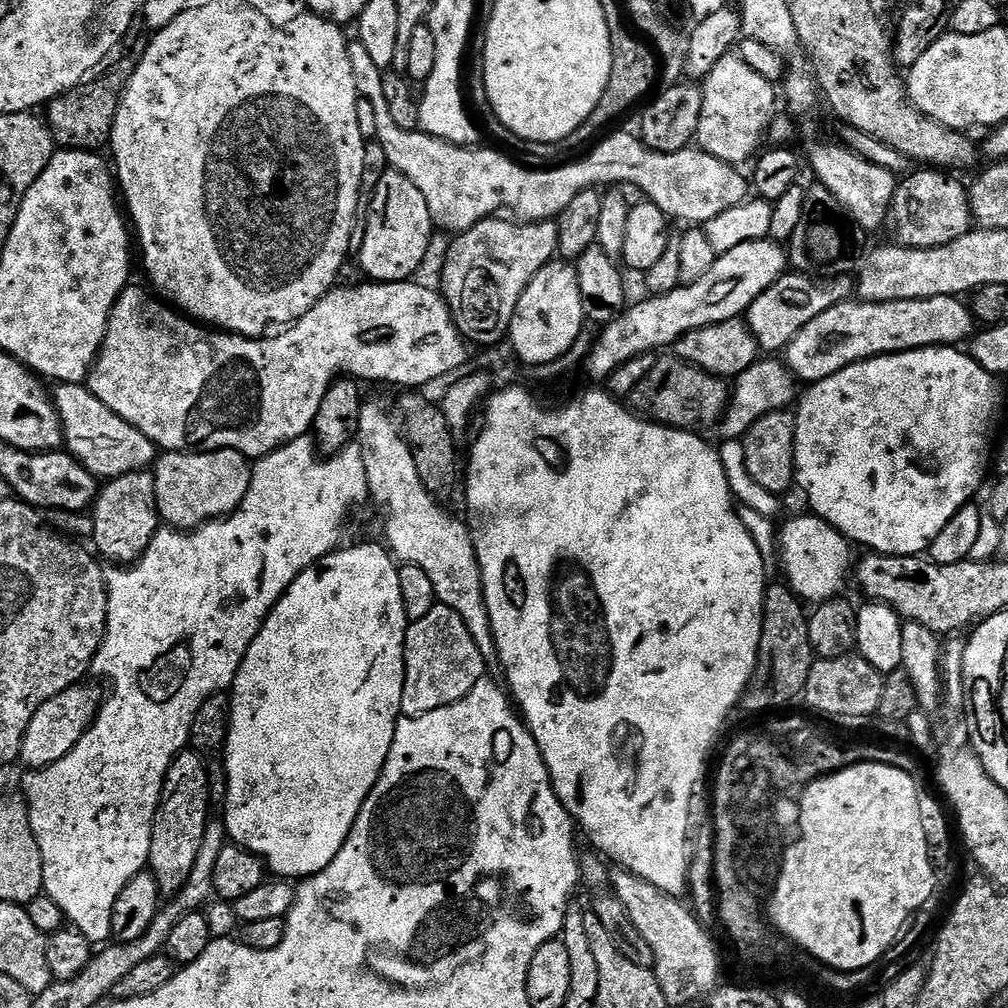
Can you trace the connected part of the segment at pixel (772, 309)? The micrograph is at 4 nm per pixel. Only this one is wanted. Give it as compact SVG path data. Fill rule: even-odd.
M785 274L748 307L746 323L765 353L780 354L787 349L798 330L802 330L802 326L814 322L818 314L830 310L834 305L851 301L853 296L854 280L851 275L834 276L827 282L821 282L811 276Z

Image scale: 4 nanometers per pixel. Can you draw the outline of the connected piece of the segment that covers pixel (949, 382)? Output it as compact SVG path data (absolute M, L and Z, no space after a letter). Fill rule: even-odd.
M956 346L915 348L909 352L893 352L891 356L875 356L873 360L863 360L849 364L838 374L811 385L808 393L799 401L800 409L795 409L796 418L796 482L795 487L804 491L813 513L826 521L831 528L841 532L844 539L853 545L865 544L865 549L881 556L918 556L927 553L938 534L958 514L958 510L973 499L972 495L984 484L988 472L988 443L996 428L996 415L1000 412L1000 384L997 377L978 366L976 359L967 351L959 352Z

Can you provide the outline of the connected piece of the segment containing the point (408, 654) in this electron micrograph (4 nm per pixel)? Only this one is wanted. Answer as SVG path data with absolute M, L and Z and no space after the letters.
M437 602L430 614L412 620L406 630L404 693L400 711L404 716L421 716L430 710L450 706L466 698L466 694L470 694L470 690L485 679L484 671L484 659L474 638L470 638L470 630L466 630L466 622L462 622L462 618L458 618L450 606Z

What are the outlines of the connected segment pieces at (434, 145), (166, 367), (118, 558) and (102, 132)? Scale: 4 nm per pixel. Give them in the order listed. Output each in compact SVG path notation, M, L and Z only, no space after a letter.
M359 42L349 43L348 53L356 91L374 106L375 143L386 150L389 165L406 174L406 178L422 190L426 206L430 206L433 225L437 229L445 228L451 234L470 230L478 222L503 213L500 212L503 208L508 211L505 213L524 222L559 217L578 194L588 188L599 189L600 184L629 184L644 195L641 197L647 203L658 206L669 221L685 220L688 226L703 226L710 222L710 218L718 218L718 214L726 210L741 207L747 201L744 199L748 192L750 194L749 177L744 177L739 167L706 154L699 146L689 146L677 152L651 152L639 135L632 133L631 136L628 132L605 135L605 140L581 160L539 168L525 166L511 155L503 156L485 146L461 146L429 136L423 130L402 130L402 126L394 123L390 106L386 106L386 94L382 91L384 72L374 66L366 46Z
M364 282L361 288L337 286L318 301L314 310L310 310L310 314L306 314L295 324L285 327L281 331L284 333L274 337L273 340L251 336L234 336L223 330L209 330L187 315L181 314L175 307L169 306L163 299L151 300L142 289L129 286L125 288L124 293L114 306L104 345L100 348L100 355L97 356L96 363L92 366L86 384L99 400L106 402L106 406L110 406L110 410L114 410L114 414L118 414L123 420L130 422L130 426L142 430L142 434L146 434L146 438L154 441L157 449L164 452L187 452L189 450L216 452L219 448L229 448L230 450L238 450L249 458L268 456L271 452L283 448L291 440L297 440L299 436L308 436L313 431L316 415L322 406L322 398L326 398L326 390L330 390L332 383L341 379L345 374L360 382L385 380L388 384L397 384L400 390L420 390L424 388L423 384L432 384L435 380L450 375L455 368L460 368L467 362L470 345L458 330L443 295L437 289L435 292L434 289L427 288L424 284L416 283L377 284Z
M141 470L115 476L105 484L93 501L90 540L96 543L95 551L105 561L112 560L108 562L116 566L131 566L143 556L162 527L157 510L156 477L151 471Z
M123 75L104 76L101 80L95 80L85 82L78 88L71 88L47 105L48 129L52 131L52 136L61 149L100 150L103 144L105 147L111 141L114 118L118 114L126 80Z

